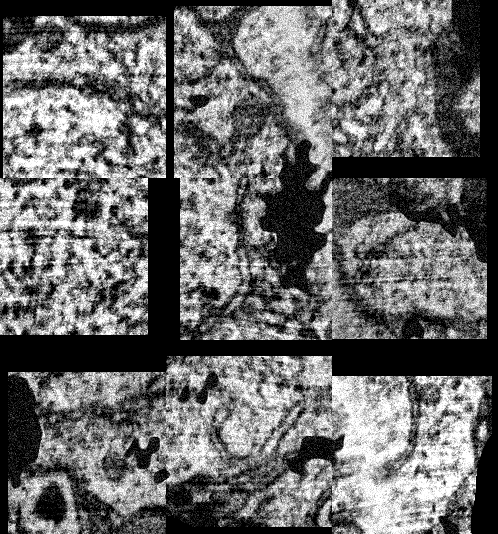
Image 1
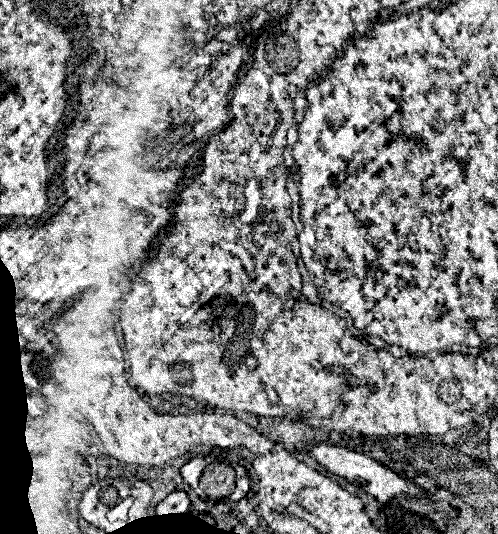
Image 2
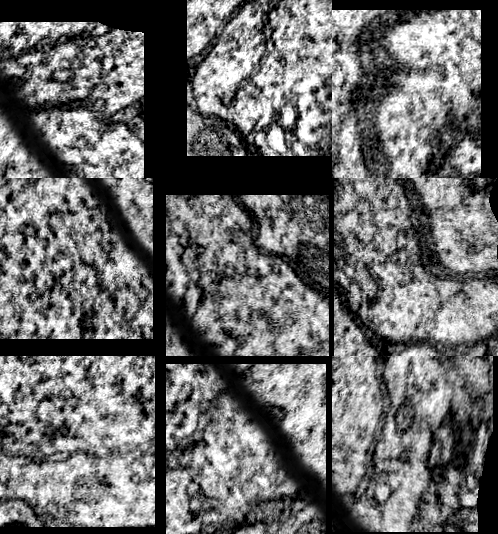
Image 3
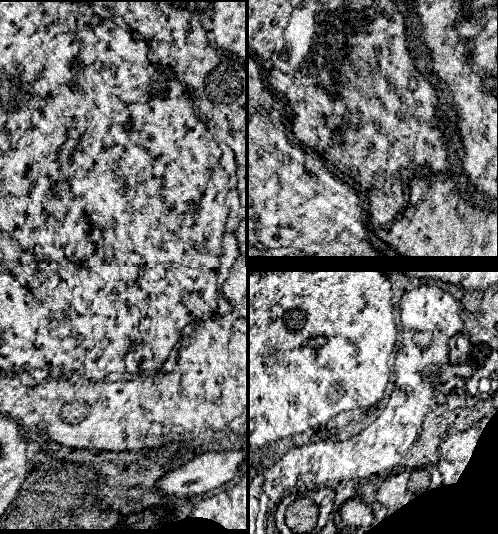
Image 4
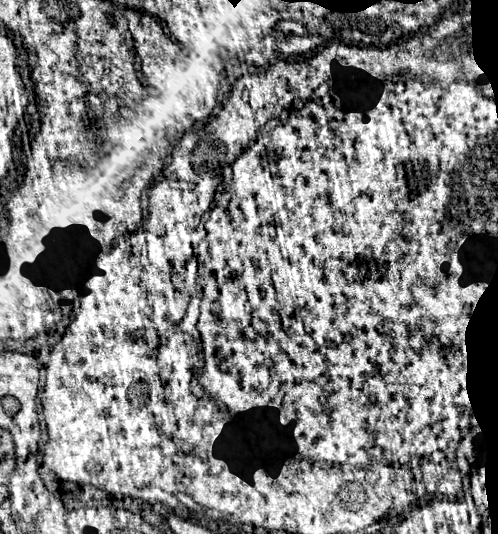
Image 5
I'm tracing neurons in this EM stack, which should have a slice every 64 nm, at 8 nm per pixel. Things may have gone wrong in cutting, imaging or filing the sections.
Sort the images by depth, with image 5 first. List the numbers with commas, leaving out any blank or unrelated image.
5, 4, 3, 2, 1

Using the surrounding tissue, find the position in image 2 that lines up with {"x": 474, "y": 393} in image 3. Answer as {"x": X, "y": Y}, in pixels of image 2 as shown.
{"x": 34, "y": 333}

